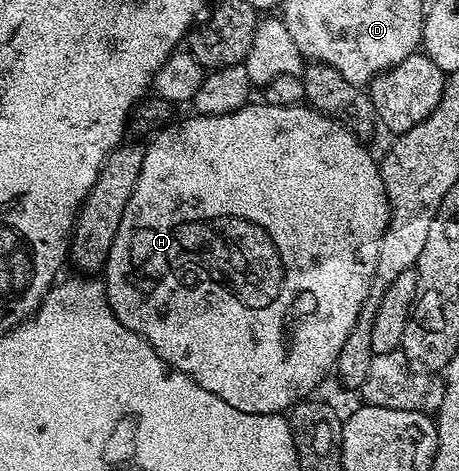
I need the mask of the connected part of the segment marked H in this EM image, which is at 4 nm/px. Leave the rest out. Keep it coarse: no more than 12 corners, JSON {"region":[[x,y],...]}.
{"region":[[331,116],[145,145],[106,297],[282,414],[338,363],[390,221]]}

